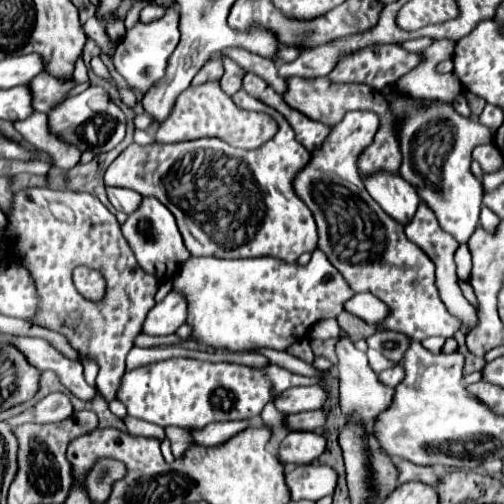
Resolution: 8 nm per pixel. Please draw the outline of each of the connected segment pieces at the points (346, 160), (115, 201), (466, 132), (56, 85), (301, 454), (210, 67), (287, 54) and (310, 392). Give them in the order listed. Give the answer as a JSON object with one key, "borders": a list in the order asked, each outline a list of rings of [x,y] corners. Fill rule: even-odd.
{"borders":[[[[348,112],[338,126],[330,128],[330,138],[322,142],[320,150],[310,154],[308,164],[294,178],[294,192],[314,214],[318,224],[318,248],[326,254],[330,264],[346,278],[354,292],[370,292],[390,306],[386,326],[402,332],[414,340],[430,336],[450,338],[462,322],[454,318],[440,300],[434,284],[432,260],[410,242],[404,226],[386,218],[370,194],[366,194],[362,176],[358,174],[358,154],[370,146],[378,132],[380,118],[374,112]]],[[[108,188],[106,194],[108,194],[108,200],[112,202],[112,206],[126,214],[132,214],[142,202],[142,196],[128,188]]],[[[400,96],[394,102],[390,102],[390,108],[394,110],[394,114],[402,118],[402,122],[398,122],[398,142],[402,142],[402,166],[400,166],[402,178],[406,178],[418,190],[418,196],[436,212],[442,230],[452,234],[460,244],[468,242],[468,238],[478,226],[478,216],[480,216],[480,206],[484,196],[482,180],[476,178],[470,170],[472,150],[478,144],[492,144],[494,132],[482,126],[474,118],[460,116],[450,102],[442,102],[442,100]]],[[[46,72],[38,74],[30,82],[30,90],[34,92],[34,110],[36,112],[50,112],[54,106],[62,104],[70,90],[76,86],[76,80],[58,80]]],[[[292,430],[280,444],[278,456],[284,464],[298,462],[298,464],[310,464],[326,450],[326,436],[316,432],[304,432],[304,430]]],[[[214,56],[194,78],[192,86],[198,86],[198,84],[204,84],[204,82],[212,82],[212,80],[220,80],[224,74],[224,66],[222,66],[222,58],[220,56]]],[[[288,46],[278,48],[278,52],[272,56],[274,62],[292,62],[294,58],[298,58],[298,50],[296,48],[288,48]]],[[[314,384],[314,386],[290,388],[282,392],[274,402],[276,402],[276,408],[284,414],[298,414],[298,412],[322,408],[326,398],[328,398],[328,392],[322,386]]]]}

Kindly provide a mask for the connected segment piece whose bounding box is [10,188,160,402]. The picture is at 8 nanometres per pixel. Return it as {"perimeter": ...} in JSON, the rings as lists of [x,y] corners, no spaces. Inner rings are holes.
{"perimeter":[[[50,188],[22,190],[16,194],[10,222],[16,228],[10,256],[20,258],[28,266],[40,296],[40,312],[30,322],[64,334],[80,358],[92,356],[100,366],[98,380],[102,384],[102,396],[106,402],[112,402],[118,394],[122,374],[126,372],[126,354],[156,304],[158,278],[138,266],[116,216],[110,214],[98,198],[86,192]],[[76,266],[94,268],[106,278],[108,288],[100,302],[82,298],[74,288],[72,270]]]}

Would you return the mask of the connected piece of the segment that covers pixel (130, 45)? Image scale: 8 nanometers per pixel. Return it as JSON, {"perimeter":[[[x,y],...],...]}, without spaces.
{"perimeter":[[[168,8],[164,16],[159,20],[148,22],[148,24],[138,22],[120,40],[116,56],[114,56],[114,66],[126,78],[130,88],[136,88],[142,94],[146,94],[146,90],[150,90],[150,86],[154,86],[154,82],[158,82],[158,78],[162,78],[162,74],[166,72],[166,66],[168,66],[168,58],[170,58],[170,54],[176,50],[176,46],[180,42],[178,23],[178,10]]]}

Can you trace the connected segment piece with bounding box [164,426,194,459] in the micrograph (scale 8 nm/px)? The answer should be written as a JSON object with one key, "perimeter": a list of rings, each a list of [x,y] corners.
{"perimeter":[[[168,426],[164,430],[166,437],[171,442],[171,450],[176,459],[180,458],[188,446],[194,442],[187,430],[175,426]]]}

